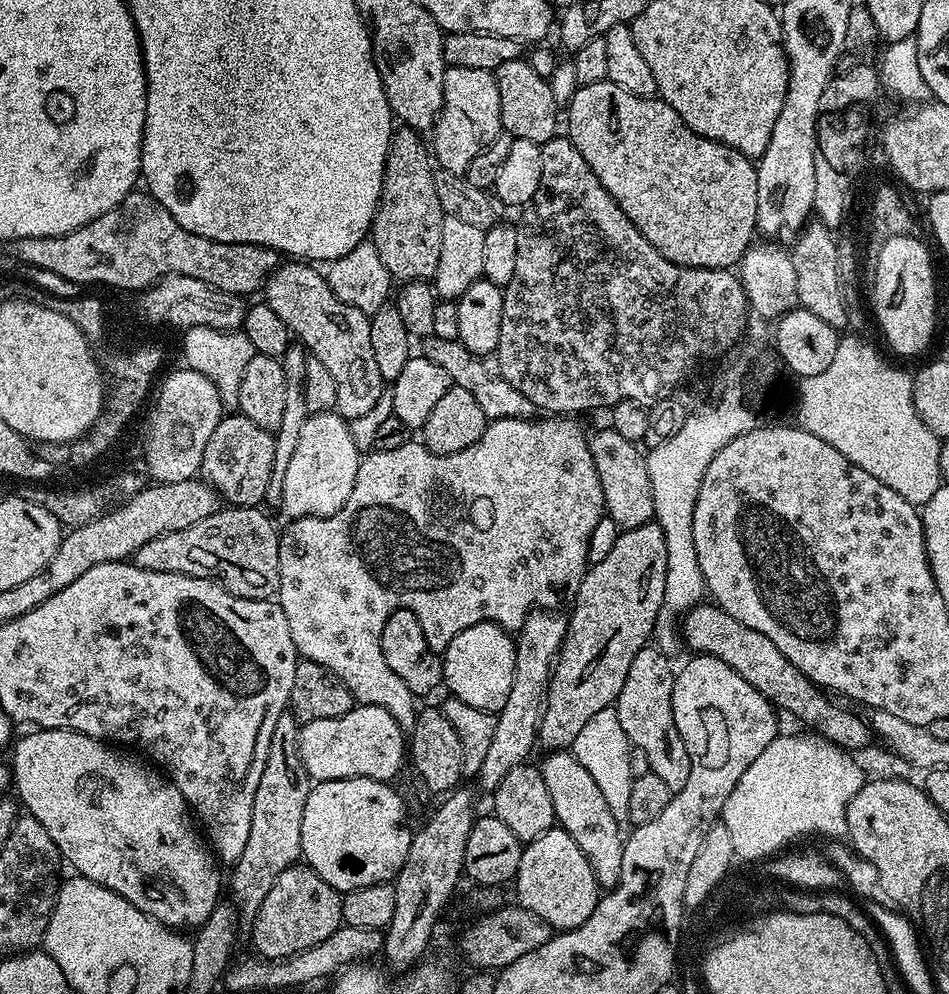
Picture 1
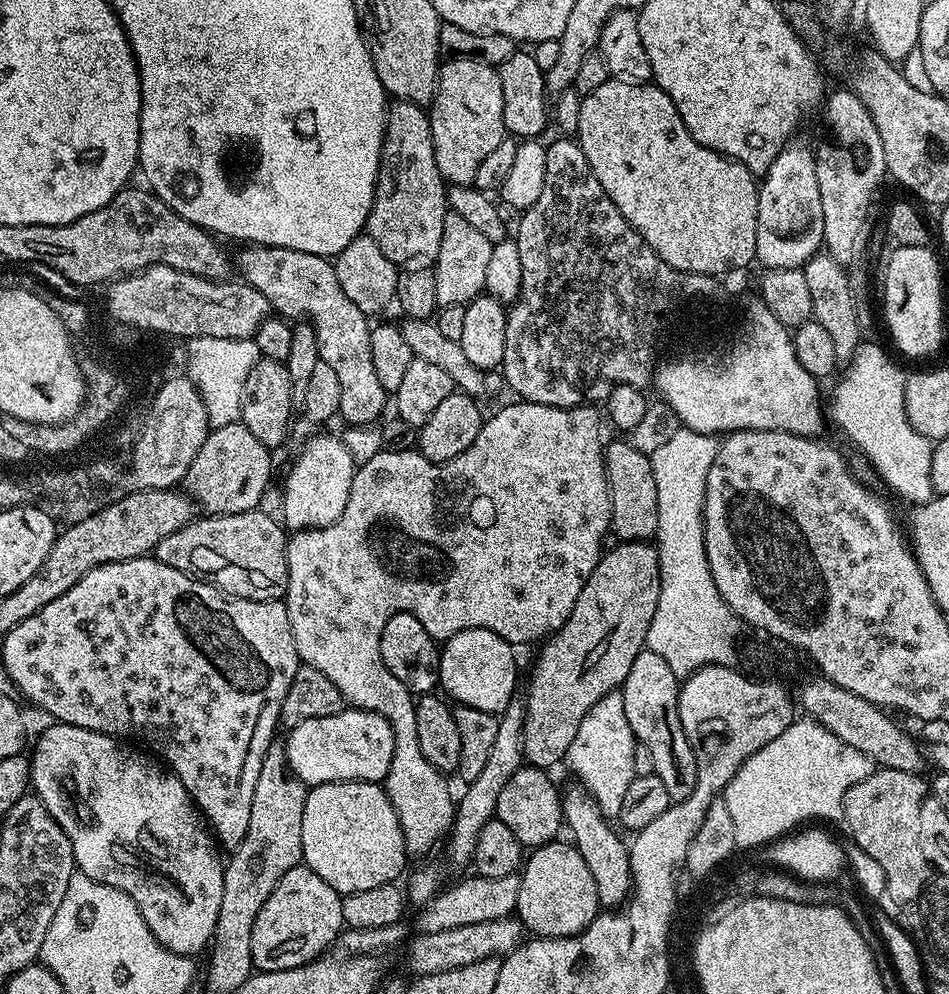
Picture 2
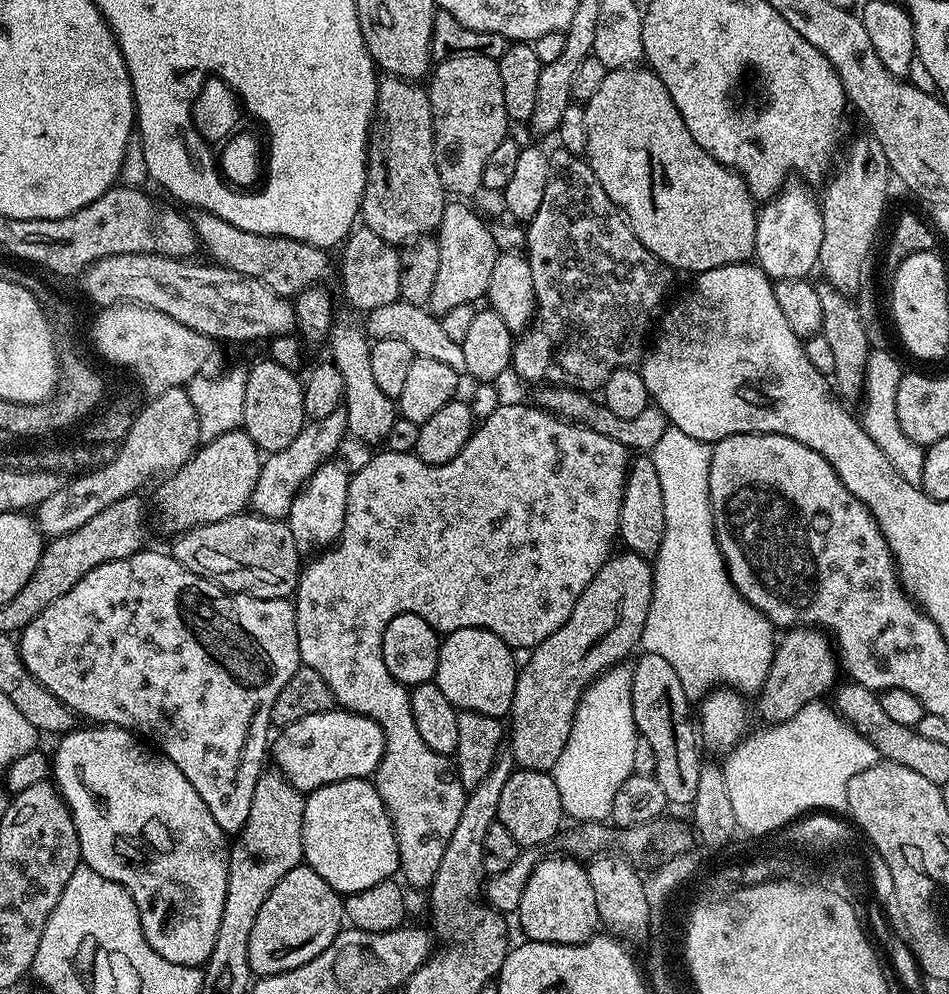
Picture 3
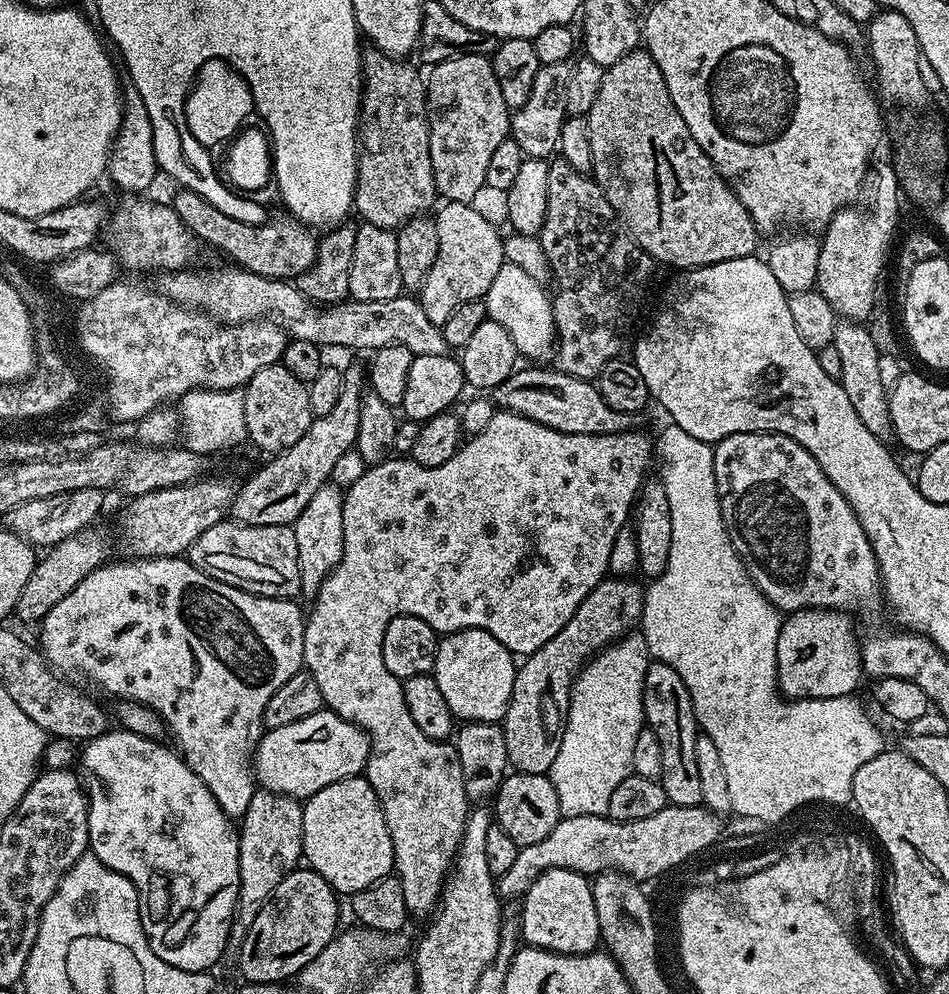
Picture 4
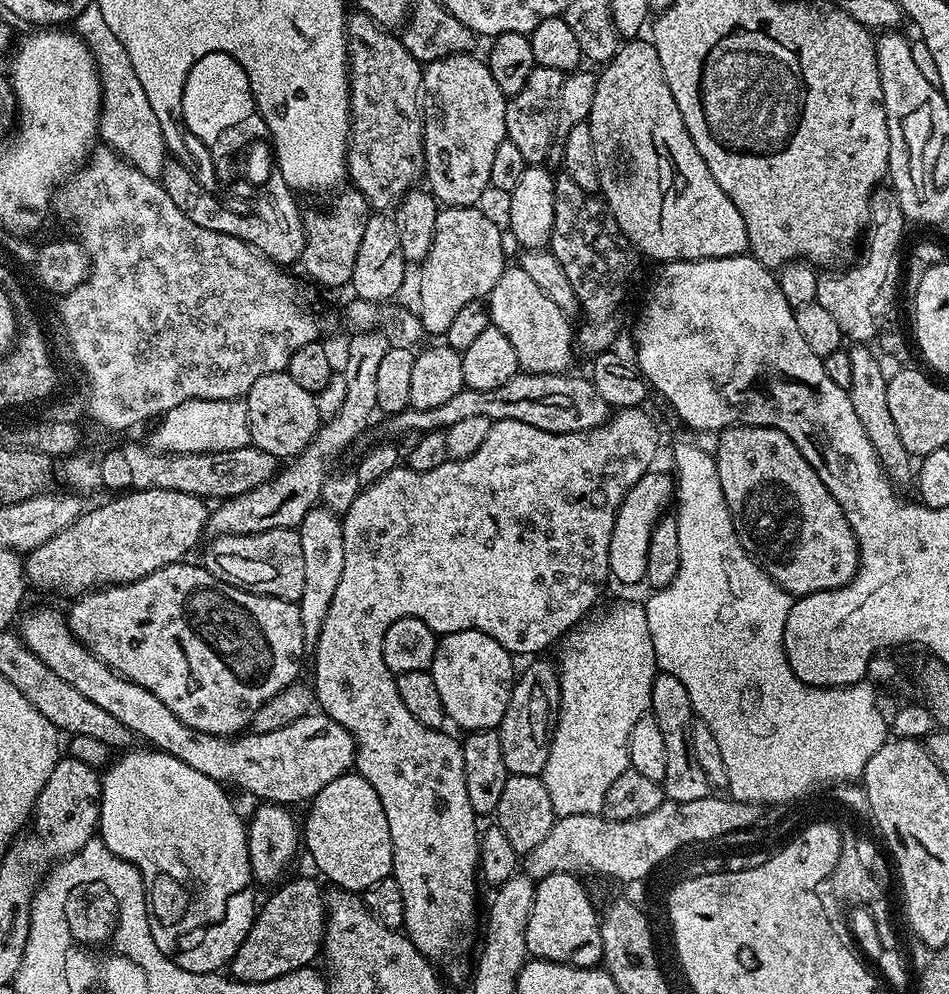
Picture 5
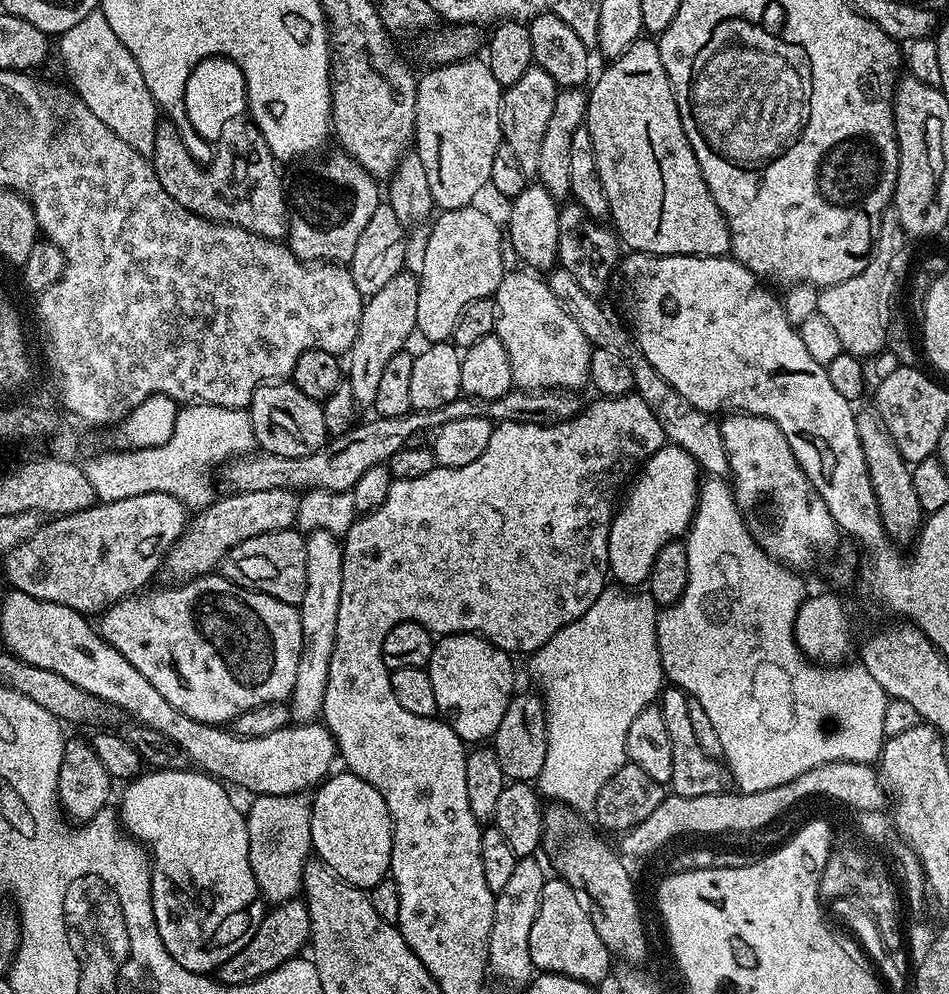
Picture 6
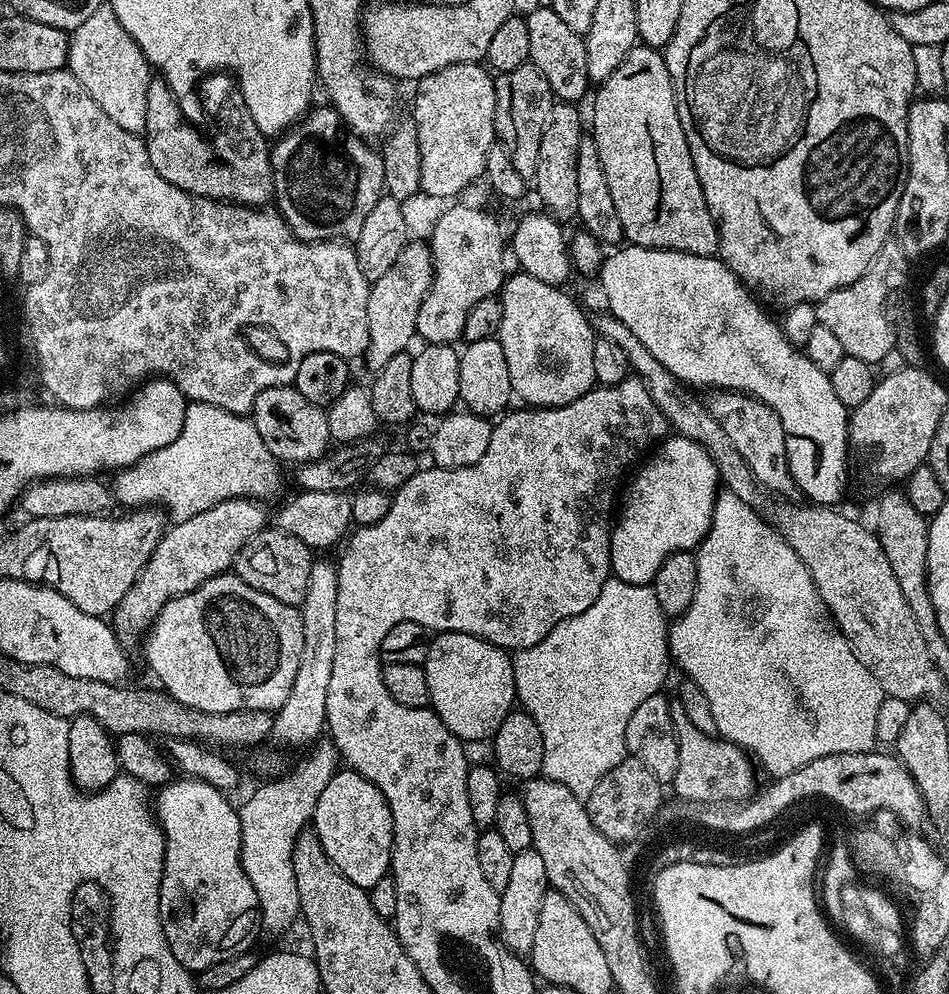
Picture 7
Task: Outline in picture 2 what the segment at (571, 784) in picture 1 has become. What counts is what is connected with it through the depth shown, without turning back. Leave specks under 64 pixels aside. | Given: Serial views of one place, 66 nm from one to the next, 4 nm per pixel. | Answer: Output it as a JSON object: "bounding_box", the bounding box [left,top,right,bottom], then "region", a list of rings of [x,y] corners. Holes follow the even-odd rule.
{"bounding_box":[562,786,632,910],"region":[[[582,786],[564,788],[562,803],[564,805],[564,824],[572,831],[574,846],[582,854],[590,874],[594,877],[594,890],[598,890],[601,909],[615,910],[629,899],[632,891],[632,871],[628,857],[629,845],[620,841],[621,833],[611,828],[609,817],[600,813],[595,798]]]}

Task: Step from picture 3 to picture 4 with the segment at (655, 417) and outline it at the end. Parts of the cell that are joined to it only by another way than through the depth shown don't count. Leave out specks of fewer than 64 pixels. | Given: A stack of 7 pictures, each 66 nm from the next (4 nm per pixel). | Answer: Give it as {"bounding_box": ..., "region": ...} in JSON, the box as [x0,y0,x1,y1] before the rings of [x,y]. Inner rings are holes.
{"bounding_box":[490,366,637,436],"region":[[[552,366],[528,367],[532,368],[517,367],[506,378],[506,382],[491,389],[490,399],[497,409],[525,416],[542,426],[550,426],[550,430],[566,434],[617,436],[637,427],[637,413],[614,410],[614,406],[606,406],[606,398],[602,398],[600,389],[593,381],[574,378]]]}

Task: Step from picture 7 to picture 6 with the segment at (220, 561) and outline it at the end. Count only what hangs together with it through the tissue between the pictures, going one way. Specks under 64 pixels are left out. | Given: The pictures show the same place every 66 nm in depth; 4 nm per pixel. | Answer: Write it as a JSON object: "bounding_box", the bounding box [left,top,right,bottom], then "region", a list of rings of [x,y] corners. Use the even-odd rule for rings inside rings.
{"bounding_box":[162,488,300,582],"region":[[[275,488],[274,490],[254,490],[253,492],[234,492],[224,497],[213,499],[207,508],[201,508],[189,519],[184,533],[174,542],[162,565],[163,575],[173,576],[173,581],[187,582],[198,576],[206,576],[217,571],[216,568],[232,551],[234,546],[246,542],[246,538],[254,538],[267,532],[283,532],[291,529],[296,523],[296,514],[300,505],[300,496],[291,488]]]}

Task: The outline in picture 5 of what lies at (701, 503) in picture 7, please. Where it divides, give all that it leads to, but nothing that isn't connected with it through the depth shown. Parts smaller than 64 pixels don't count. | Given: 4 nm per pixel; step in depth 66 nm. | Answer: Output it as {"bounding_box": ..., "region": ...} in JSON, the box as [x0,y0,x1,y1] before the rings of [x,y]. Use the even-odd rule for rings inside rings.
{"bounding_box":[608,470,674,584],"region":[[[649,470],[626,494],[618,514],[614,518],[614,530],[610,534],[610,554],[608,571],[611,579],[620,584],[636,584],[644,580],[646,570],[646,550],[650,534],[660,517],[669,511],[674,500],[674,480],[664,472]]]}

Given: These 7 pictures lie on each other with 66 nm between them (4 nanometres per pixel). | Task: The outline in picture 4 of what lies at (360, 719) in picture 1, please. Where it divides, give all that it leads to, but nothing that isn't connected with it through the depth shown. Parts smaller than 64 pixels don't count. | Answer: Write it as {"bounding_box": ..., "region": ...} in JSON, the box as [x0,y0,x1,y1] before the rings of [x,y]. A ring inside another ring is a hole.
{"bounding_box":[250,710,372,801],"region":[[[327,710],[318,714],[310,714],[310,718],[301,718],[299,722],[290,722],[290,726],[269,728],[263,733],[265,736],[255,741],[254,755],[250,764],[254,769],[254,780],[260,788],[277,792],[283,796],[292,796],[298,801],[305,801],[309,796],[318,794],[326,786],[334,782],[342,782],[351,776],[359,776],[368,767],[368,755],[372,749],[372,742],[368,734],[363,732],[357,724],[351,724],[346,718]]]}

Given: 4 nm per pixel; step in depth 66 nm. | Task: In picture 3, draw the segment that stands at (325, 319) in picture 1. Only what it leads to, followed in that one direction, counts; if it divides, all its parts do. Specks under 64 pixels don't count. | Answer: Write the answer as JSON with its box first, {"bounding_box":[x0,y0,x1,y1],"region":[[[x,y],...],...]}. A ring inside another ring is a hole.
{"bounding_box":[191,211,398,446],"region":[[[197,211],[191,221],[203,251],[205,248],[219,267],[254,278],[270,286],[270,290],[274,290],[279,296],[295,298],[307,288],[324,282],[328,276],[329,253],[313,244],[298,242],[294,238],[250,234],[246,230],[238,230],[238,226],[230,226],[230,222],[209,212]],[[333,323],[330,331],[330,345],[332,344],[331,363],[338,366],[344,383],[344,403],[342,405],[348,422],[348,435],[358,438],[362,442],[373,446],[379,444],[392,432],[392,427],[398,424],[398,408],[394,401],[386,394],[382,394],[381,388],[374,383],[374,373],[370,370],[370,350],[372,344],[366,335],[365,329],[356,324]]]}

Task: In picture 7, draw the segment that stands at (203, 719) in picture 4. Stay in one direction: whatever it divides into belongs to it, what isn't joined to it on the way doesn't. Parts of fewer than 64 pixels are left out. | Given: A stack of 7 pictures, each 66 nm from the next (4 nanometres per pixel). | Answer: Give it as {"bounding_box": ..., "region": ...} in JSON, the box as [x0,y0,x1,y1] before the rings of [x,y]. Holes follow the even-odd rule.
{"bounding_box":[143,574,302,713],"region":[[[225,574],[166,602],[143,644],[144,656],[153,674],[160,679],[159,687],[186,706],[203,712],[266,710],[275,713],[286,702],[290,686],[294,686],[294,674],[298,674],[302,618],[293,605],[278,602],[278,598],[270,598],[270,594],[254,590],[254,586],[246,586],[235,574]]]}

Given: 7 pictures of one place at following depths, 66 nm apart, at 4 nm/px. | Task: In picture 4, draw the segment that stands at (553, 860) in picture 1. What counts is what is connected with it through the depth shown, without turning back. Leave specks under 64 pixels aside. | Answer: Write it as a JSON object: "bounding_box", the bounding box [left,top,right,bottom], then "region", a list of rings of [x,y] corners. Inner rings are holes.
{"bounding_box":[518,868,601,956],"region":[[[551,868],[541,874],[522,897],[524,905],[518,915],[523,943],[547,952],[581,956],[601,947],[598,910],[594,910],[594,894],[589,877],[565,868]]]}

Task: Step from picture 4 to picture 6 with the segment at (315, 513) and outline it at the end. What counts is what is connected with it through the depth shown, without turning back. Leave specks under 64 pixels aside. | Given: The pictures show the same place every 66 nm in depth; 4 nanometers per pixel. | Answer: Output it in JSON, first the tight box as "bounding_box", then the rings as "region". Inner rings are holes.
{"bounding_box":[290,530,342,722],"region":[[[314,530],[304,536],[306,546],[306,594],[300,603],[302,622],[302,650],[298,658],[298,674],[290,697],[293,721],[312,722],[323,713],[326,678],[330,678],[330,654],[334,654],[334,638],[338,622],[338,598],[342,598],[341,541],[326,530]]]}

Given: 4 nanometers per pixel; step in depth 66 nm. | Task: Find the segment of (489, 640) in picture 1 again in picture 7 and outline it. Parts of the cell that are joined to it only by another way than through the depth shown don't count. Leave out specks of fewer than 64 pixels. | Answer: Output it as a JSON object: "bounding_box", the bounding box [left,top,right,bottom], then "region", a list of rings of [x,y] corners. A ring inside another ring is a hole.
{"bounding_box":[422,632,517,742],"region":[[[441,632],[441,636],[431,637],[422,665],[430,686],[430,707],[462,742],[487,741],[495,736],[498,726],[502,726],[517,703],[512,656],[471,632]]]}

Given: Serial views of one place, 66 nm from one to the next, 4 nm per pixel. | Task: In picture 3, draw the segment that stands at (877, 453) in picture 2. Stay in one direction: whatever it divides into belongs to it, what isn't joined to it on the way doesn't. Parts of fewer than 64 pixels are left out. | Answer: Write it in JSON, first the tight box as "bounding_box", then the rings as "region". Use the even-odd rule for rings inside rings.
{"bounding_box":[862,351,925,485],"region":[[[869,351],[868,354],[868,377],[864,383],[864,416],[862,423],[864,432],[874,438],[876,445],[890,458],[892,468],[902,474],[906,482],[919,485],[922,478],[922,466],[924,465],[925,449],[919,444],[910,442],[906,434],[902,434],[902,426],[898,422],[898,410],[896,409],[896,395],[898,394],[898,382],[902,375],[902,367],[892,357],[891,351]]]}

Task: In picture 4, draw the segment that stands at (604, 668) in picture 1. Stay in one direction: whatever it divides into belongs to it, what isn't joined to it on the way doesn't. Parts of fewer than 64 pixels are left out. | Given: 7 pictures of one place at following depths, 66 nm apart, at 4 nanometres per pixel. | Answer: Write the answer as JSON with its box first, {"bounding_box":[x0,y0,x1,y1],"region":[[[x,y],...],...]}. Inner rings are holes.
{"bounding_box":[503,578,645,774],"region":[[[605,578],[601,580],[590,594],[574,610],[574,618],[529,656],[523,657],[517,667],[514,678],[514,690],[510,694],[510,703],[503,718],[504,737],[506,738],[506,754],[508,763],[515,771],[526,774],[547,774],[552,769],[554,758],[558,758],[558,750],[564,733],[564,719],[568,716],[568,703],[572,697],[572,681],[577,671],[584,667],[597,652],[604,651],[609,644],[629,635],[639,625],[640,615],[644,612],[645,589],[639,588],[632,578]]]}

